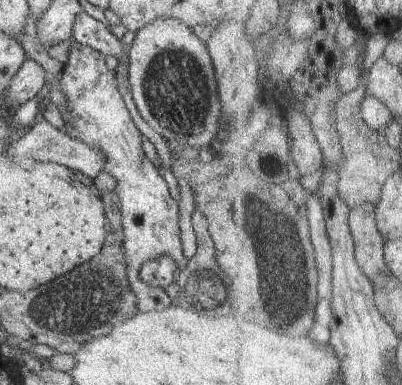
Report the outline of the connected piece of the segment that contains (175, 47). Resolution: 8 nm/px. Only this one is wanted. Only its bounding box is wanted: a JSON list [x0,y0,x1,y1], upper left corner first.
[128,18,220,147]

